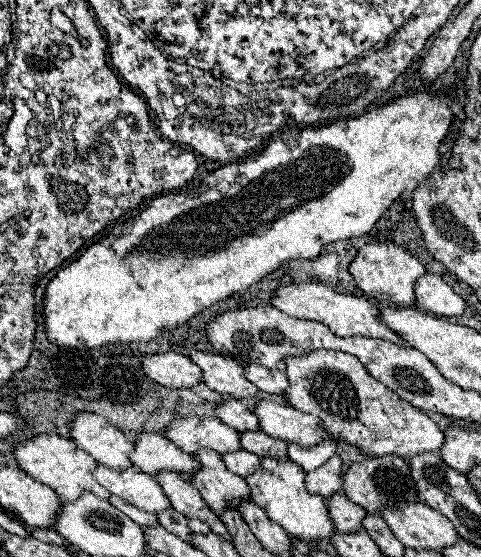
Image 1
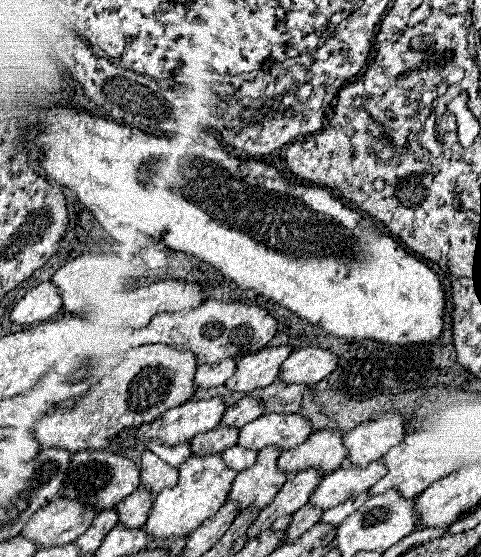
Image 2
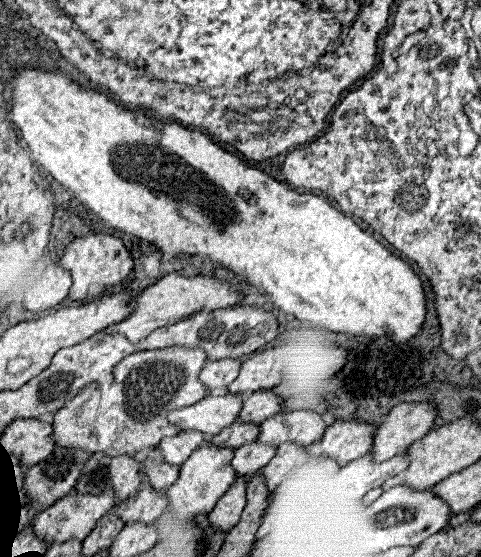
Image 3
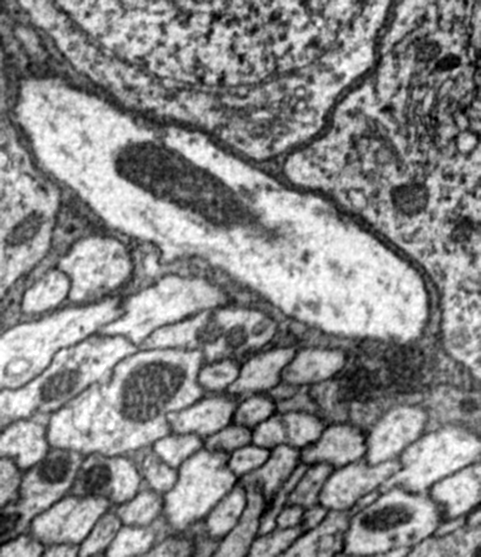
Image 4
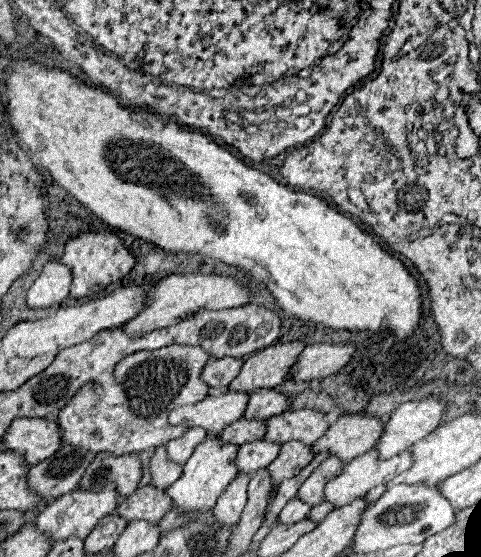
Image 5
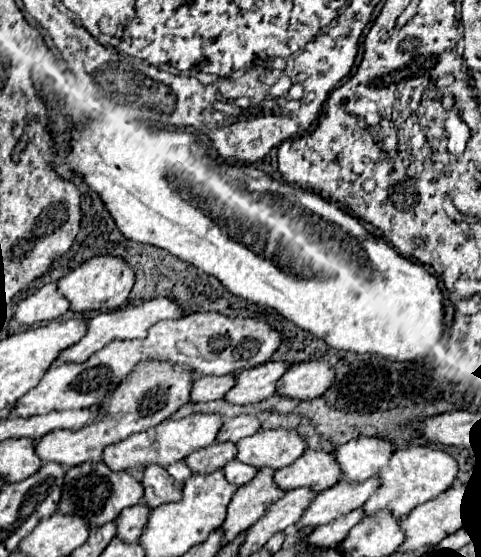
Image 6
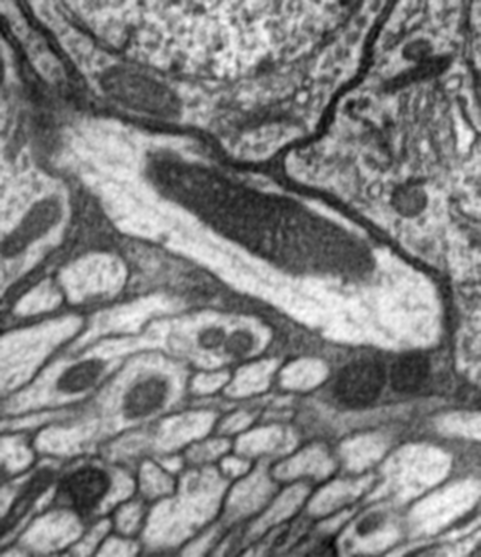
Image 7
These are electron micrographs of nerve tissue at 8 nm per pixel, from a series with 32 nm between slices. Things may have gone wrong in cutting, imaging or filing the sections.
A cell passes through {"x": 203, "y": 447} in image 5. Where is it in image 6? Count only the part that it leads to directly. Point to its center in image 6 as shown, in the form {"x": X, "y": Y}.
{"x": 174, "y": 527}

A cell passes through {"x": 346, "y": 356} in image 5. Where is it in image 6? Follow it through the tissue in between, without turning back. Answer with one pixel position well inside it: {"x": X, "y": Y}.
{"x": 307, "y": 381}

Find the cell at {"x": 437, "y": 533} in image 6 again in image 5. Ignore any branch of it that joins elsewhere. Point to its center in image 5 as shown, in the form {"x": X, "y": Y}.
{"x": 470, "y": 488}

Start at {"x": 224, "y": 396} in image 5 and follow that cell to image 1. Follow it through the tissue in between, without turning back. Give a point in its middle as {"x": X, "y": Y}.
{"x": 284, "y": 422}

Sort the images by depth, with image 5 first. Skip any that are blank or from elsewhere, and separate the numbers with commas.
5, 3, 4, 1, 2, 7, 6

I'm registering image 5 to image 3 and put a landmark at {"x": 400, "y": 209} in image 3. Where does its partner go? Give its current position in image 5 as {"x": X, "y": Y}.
{"x": 400, "y": 209}

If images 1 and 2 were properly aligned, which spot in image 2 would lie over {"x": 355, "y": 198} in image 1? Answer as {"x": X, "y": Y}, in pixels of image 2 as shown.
{"x": 124, "y": 206}

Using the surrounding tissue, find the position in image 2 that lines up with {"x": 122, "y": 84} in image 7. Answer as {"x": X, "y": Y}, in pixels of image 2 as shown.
{"x": 119, "y": 91}

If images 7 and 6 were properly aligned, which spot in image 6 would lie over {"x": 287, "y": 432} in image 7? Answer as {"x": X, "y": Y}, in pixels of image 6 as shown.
{"x": 293, "y": 436}

